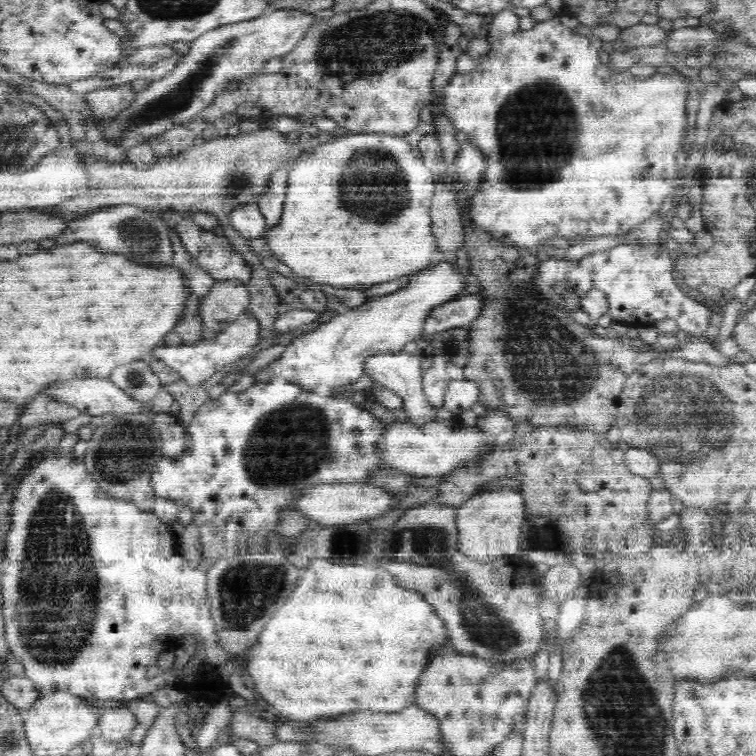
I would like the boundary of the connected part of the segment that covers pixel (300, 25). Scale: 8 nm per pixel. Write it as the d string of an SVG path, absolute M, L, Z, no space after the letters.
M302 8L274 9L250 20L230 22L204 32L189 42L188 54L166 76L151 81L131 107L111 120L106 141L128 148L144 143L152 134L188 122L196 112L206 108L218 92L256 74L269 58L286 56L314 25L314 13Z

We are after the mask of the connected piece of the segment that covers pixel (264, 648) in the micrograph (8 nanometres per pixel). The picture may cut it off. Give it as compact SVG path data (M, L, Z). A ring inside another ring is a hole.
M315 559L309 564L303 572L299 585L296 590L292 591L290 600L286 600L286 604L278 610L278 614L274 614L274 618L270 620L270 624L266 626L266 632L260 634L260 640L250 654L248 660L248 672L250 678L254 682L253 690L256 690L265 701L265 705L270 703L279 712L280 717L290 720L316 723L328 722L328 720L342 720L346 716L356 715L358 710L380 710L380 712L396 713L404 710L406 706L410 706L412 702L417 703L416 688L418 688L418 680L425 673L429 664L436 659L438 650L448 650L446 646L450 644L448 640L449 630L446 630L448 624L442 620L434 608L426 602L423 592L418 592L416 588L404 588L405 585L398 586L398 579L384 568L380 568L370 563L360 562L355 565L338 564L328 559Z

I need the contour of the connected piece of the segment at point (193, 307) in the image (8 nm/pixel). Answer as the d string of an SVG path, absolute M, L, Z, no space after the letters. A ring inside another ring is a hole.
M188 296L186 306L182 310L182 318L172 329L172 333L166 334L163 344L187 345L204 341L202 338L203 319L200 312L201 300L196 296Z

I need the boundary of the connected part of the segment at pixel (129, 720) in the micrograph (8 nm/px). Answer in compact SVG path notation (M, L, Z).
M114 708L102 716L96 733L107 742L119 744L122 740L128 741L139 724L138 718L128 708Z

